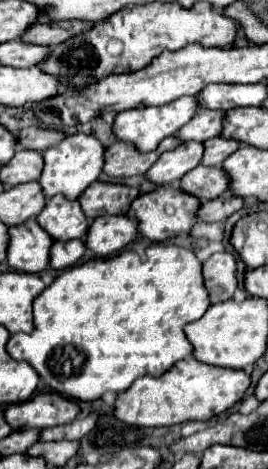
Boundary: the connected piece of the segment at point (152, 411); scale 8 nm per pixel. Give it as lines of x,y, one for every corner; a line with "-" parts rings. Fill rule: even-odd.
188,356
176,362
176,366
164,372
160,378
152,378
152,376
138,378
128,390
120,392
114,402
114,416
124,424
132,424
140,428
174,426
190,420
206,422
232,408
244,396
248,386
250,386
248,372
208,366

